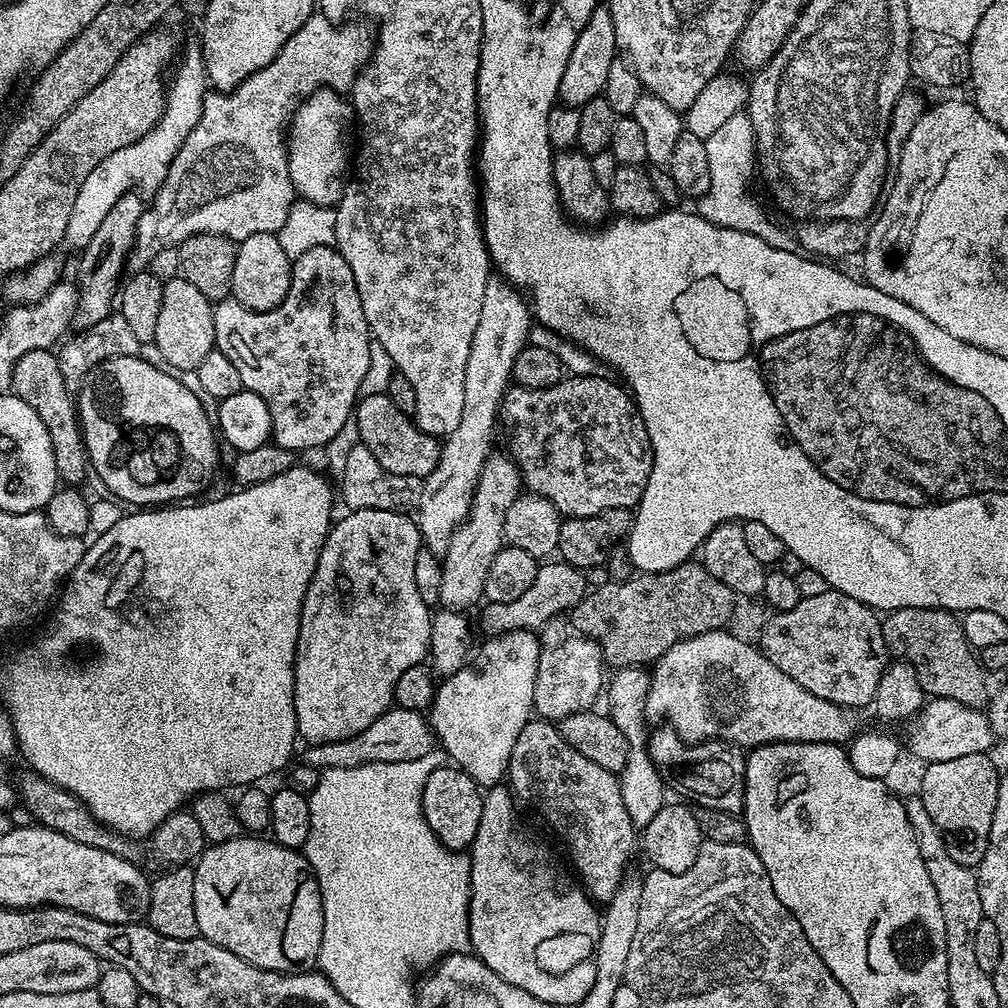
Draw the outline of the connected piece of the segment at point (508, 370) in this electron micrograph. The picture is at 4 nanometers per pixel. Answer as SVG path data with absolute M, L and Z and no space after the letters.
M489 278L486 282L486 294L482 294L482 314L478 317L478 327L474 329L474 340L470 342L470 358L466 360L466 391L462 401L462 422L458 422L454 434L450 434L443 441L438 466L434 466L429 476L423 477L422 502L418 509L420 539L427 551L441 558L447 555L450 542L461 524L472 514L472 499L478 486L478 478L482 474L484 463L494 452L492 439L496 436L496 428L498 432L500 403L504 401L504 393L510 387L514 358L518 358L520 351L528 344L529 327L529 301L507 280Z

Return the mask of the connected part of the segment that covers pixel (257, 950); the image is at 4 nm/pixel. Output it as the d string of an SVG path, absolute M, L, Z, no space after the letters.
M241 834L230 841L221 844L209 843L194 864L194 911L198 917L198 930L205 940L222 946L222 950L230 950L230 954L238 954L246 962L258 966L262 970L271 972L306 972L317 967L322 946L322 934L324 933L324 907L320 897L320 887L316 881L316 875L308 864L303 851L295 848L287 848L277 844L271 838L261 838L256 834Z

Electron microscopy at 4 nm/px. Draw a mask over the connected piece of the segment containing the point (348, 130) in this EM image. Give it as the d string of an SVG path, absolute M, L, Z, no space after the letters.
M319 88L296 105L286 129L286 143L290 178L299 199L309 200L323 208L339 204L350 179L357 124L356 109L341 93L330 88Z

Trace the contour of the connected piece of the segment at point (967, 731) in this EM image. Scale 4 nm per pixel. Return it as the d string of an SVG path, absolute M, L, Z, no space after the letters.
M940 697L929 699L907 728L907 751L909 748L918 759L928 764L950 762L950 758L962 758L965 754L987 753L996 742L995 732L987 713L981 709L962 706L954 699Z

